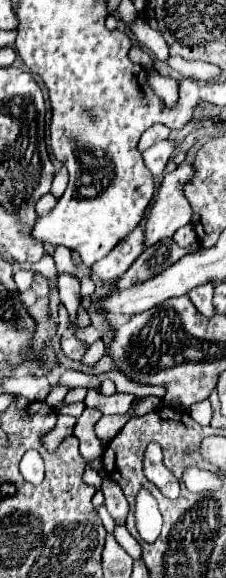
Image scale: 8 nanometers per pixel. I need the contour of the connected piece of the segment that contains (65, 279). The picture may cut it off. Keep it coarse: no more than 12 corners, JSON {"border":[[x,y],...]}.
{"border":[[59,273],[59,299],[71,323],[79,311],[79,279]]}

